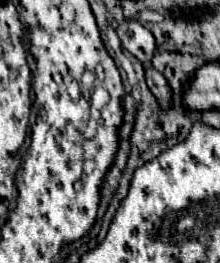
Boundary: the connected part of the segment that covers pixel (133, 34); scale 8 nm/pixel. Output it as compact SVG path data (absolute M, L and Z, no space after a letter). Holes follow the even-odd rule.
M123 22L117 28L117 34L123 36L123 46L133 56L137 56L143 62L143 66L149 66L151 64L151 54L153 54L155 42L151 38L151 32L143 24L139 24L139 22ZM139 50L145 50L145 54L141 54Z

